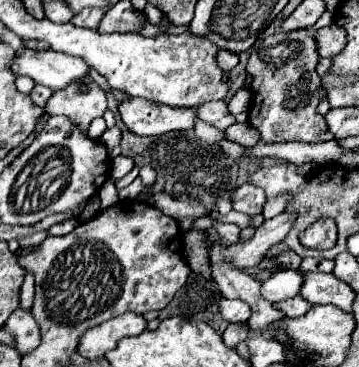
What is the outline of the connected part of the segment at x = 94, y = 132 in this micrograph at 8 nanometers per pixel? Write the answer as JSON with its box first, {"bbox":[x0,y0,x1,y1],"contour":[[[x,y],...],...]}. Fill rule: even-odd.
{"bbox":[88,117,107,140],"contour":[[[103,117],[95,118],[90,124],[88,136],[94,140],[100,140],[106,130],[107,126]]]}

